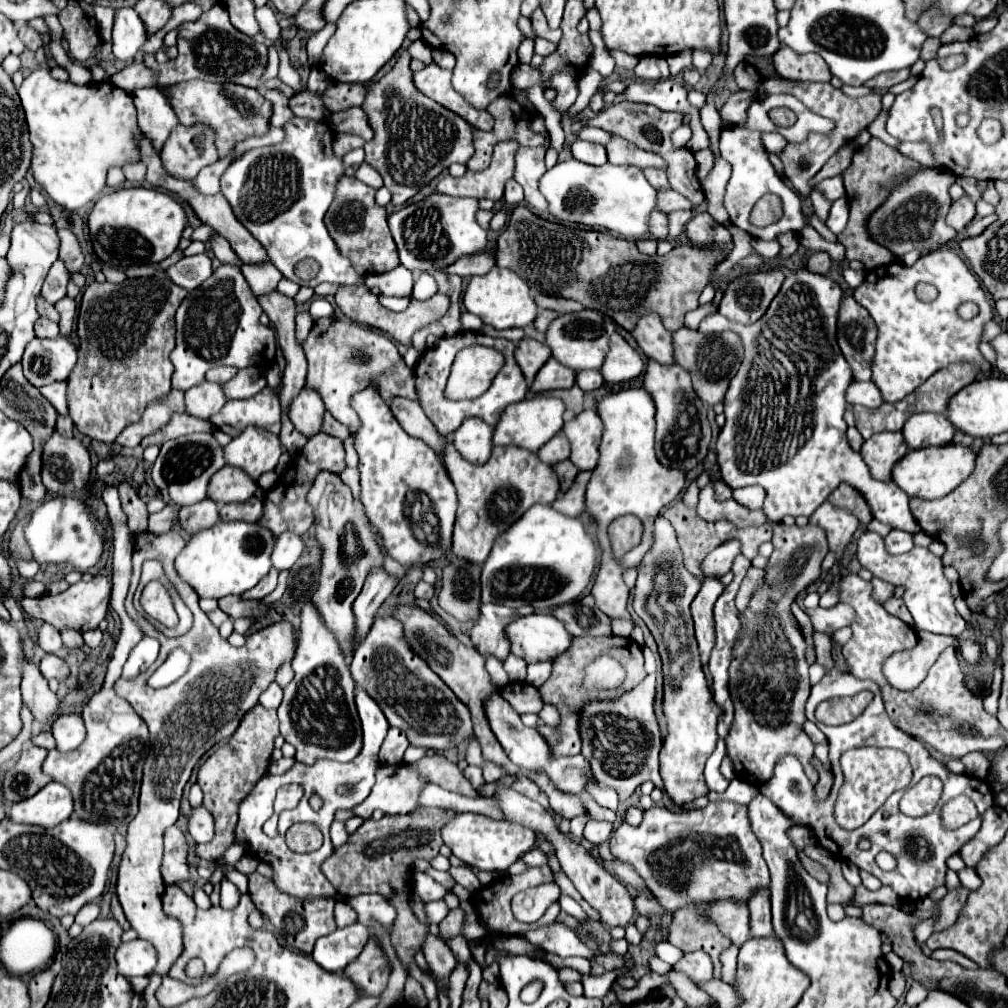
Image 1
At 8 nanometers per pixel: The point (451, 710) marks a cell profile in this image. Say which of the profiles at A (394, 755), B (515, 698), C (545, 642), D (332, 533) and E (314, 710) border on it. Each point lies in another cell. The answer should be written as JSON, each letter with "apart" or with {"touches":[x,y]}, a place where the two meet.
{"A":{"touches":[402,731]},"B":"apart","C":"apart","D":{"touches":[352,655]},"E":{"touches":[351,675]}}

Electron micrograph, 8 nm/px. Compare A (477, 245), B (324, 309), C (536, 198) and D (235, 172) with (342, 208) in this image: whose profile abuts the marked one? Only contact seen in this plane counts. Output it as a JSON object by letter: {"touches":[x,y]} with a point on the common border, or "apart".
{"A":{"touches":[395,247]},"B":"apart","C":"apart","D":{"touches":[333,238]}}

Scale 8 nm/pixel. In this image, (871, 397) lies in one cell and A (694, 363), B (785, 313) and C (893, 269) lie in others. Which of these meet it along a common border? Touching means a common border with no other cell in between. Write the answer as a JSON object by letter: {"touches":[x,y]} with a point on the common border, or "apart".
{"A":"apart","B":{"touches":[846,392]},"C":{"touches":[878,389]}}

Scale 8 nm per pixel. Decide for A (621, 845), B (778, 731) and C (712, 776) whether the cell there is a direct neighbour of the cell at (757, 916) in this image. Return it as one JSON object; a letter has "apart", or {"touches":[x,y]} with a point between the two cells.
{"A":{"touches":[754,891]},"B":"apart","C":"apart"}

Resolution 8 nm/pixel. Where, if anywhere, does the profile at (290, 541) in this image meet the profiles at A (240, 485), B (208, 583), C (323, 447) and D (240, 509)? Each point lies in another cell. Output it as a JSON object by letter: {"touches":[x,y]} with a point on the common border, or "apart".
{"A":"apart","B":{"touches":[271,553]},"C":{"touches":[289,531]},"D":"apart"}

